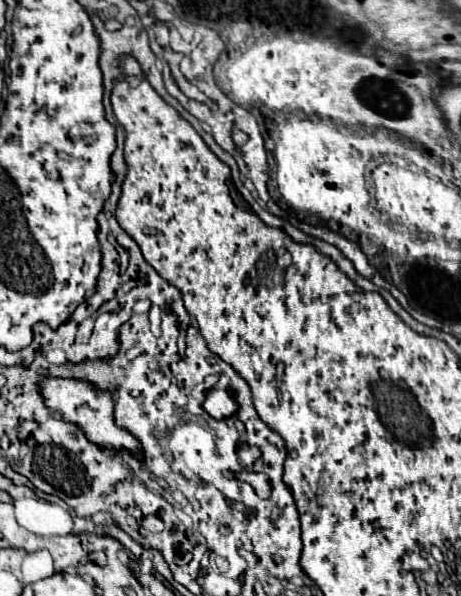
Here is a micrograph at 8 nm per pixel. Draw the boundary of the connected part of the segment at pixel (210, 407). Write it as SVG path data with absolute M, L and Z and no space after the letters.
M229 388L207 390L201 406L215 420L225 420L225 418L231 418L237 414L237 400L235 400L233 392L229 392Z

